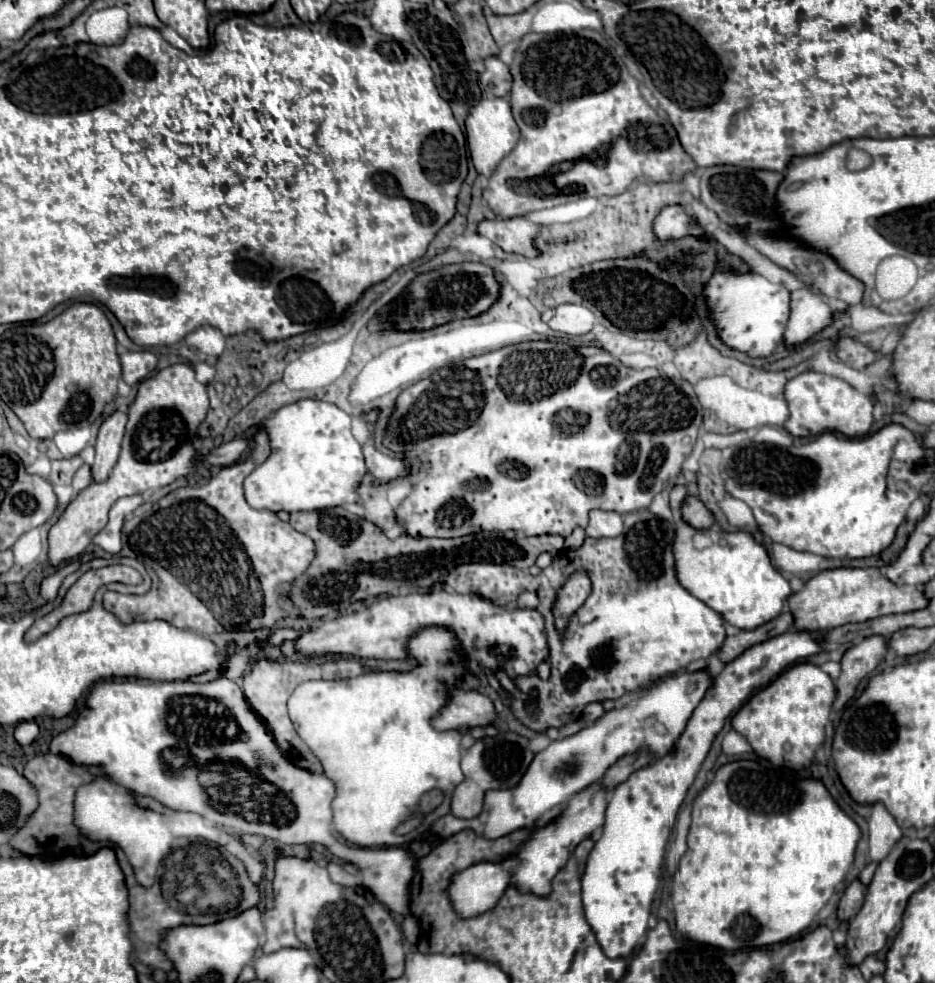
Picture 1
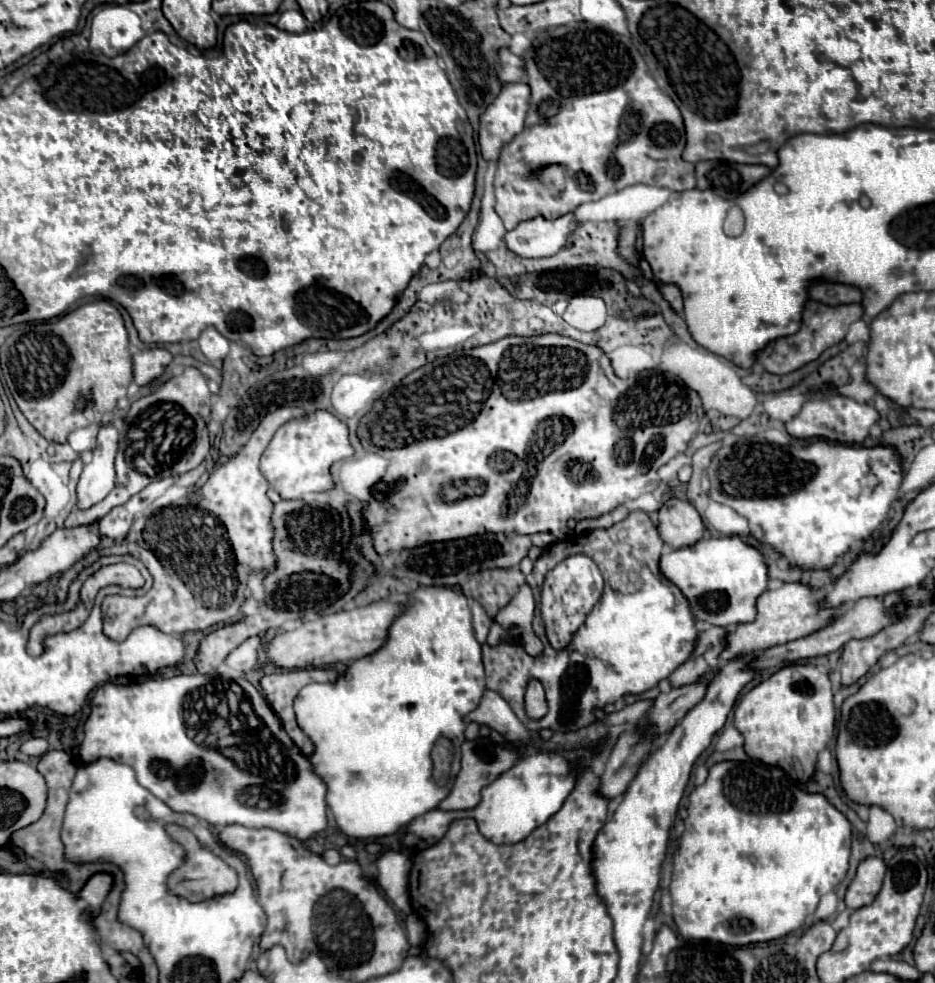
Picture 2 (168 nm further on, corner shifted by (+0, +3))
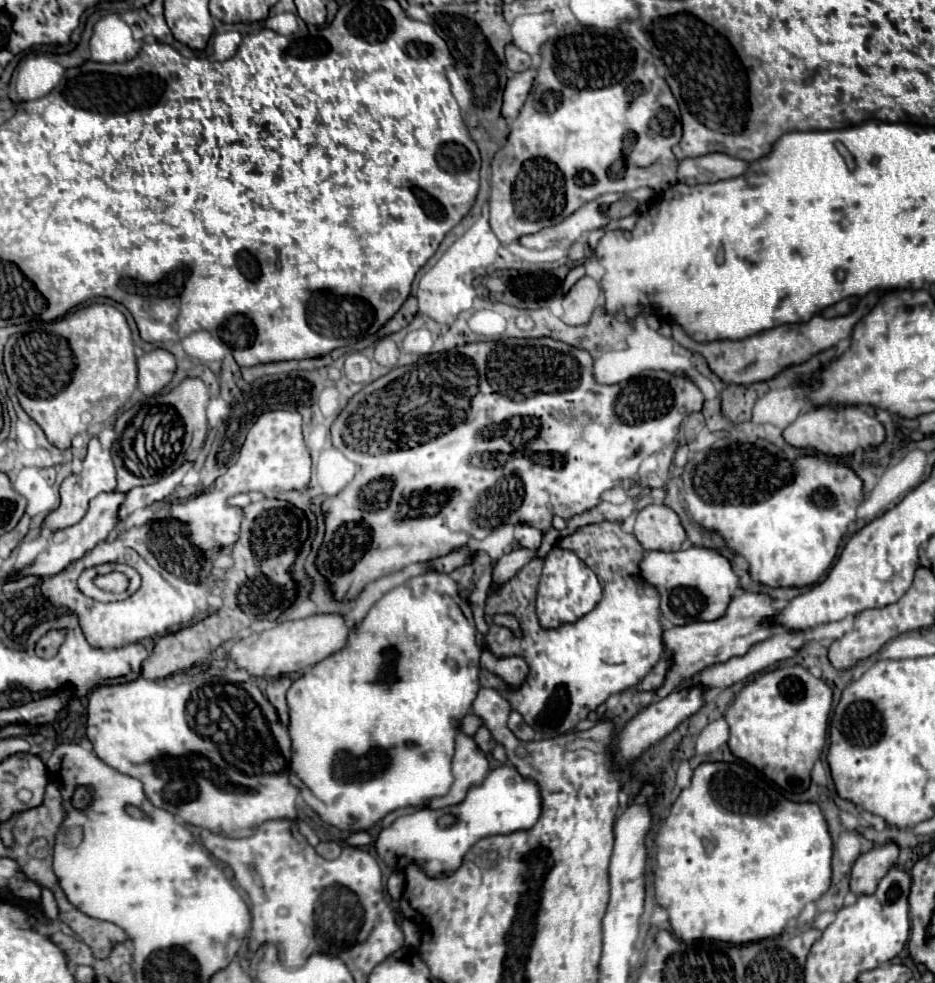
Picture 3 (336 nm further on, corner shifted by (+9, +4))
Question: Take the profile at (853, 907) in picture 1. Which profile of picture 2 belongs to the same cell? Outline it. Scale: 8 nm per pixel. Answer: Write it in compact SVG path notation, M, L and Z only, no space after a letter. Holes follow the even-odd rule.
M881 857L863 859L857 867L855 879L851 881L851 885L847 889L847 895L845 895L847 907L859 909L859 907L869 905L881 891L885 871L887 871L887 865Z

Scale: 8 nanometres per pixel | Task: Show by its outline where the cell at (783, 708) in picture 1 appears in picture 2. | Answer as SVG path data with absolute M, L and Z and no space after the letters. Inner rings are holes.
M791 663L747 691L735 709L735 727L745 739L745 753L767 765L781 767L791 779L807 783L815 771L817 755L835 731L833 689L825 671Z

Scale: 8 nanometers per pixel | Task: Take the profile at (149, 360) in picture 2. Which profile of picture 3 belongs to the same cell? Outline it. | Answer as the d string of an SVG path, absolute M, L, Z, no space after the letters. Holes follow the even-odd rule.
M156 348L138 358L138 388L146 396L152 396L172 380L174 370L174 356L162 348Z

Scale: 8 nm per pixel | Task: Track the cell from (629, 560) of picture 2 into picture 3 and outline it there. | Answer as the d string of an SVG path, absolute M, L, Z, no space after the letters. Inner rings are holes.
M600 522L578 528L574 534L564 536L556 544L558 548L572 550L584 560L598 576L602 586L602 600L592 612L582 616L574 624L562 624L554 630L544 630L536 622L534 596L540 580L544 558L534 556L514 578L504 584L490 586L492 594L486 598L486 614L512 612L520 620L522 638L516 638L508 628L494 626L486 634L486 648L498 656L522 656L530 666L524 684L516 690L494 672L482 670L480 684L494 688L504 696L512 710L520 712L526 724L546 738L560 736L566 730L576 728L580 720L586 720L588 712L596 710L610 694L624 692L636 686L646 672L650 672L660 656L664 656L664 626L660 614L658 590L640 578L640 562L644 548L634 534L622 530L620 522ZM550 714L550 716L544 716Z

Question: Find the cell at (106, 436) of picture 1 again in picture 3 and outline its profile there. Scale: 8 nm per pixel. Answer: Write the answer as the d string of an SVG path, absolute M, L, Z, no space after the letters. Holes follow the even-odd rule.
M92 438L88 442L88 454L84 458L84 468L80 474L70 474L62 486L60 486L60 496L62 496L62 502L58 506L58 510L54 510L52 514L46 516L46 522L44 522L44 528L48 530L60 530L60 528L68 528L76 522L80 522L88 510L88 502L92 498L96 498L98 494L102 492L112 492L116 488L116 470L114 470L114 464L112 464L112 458L110 458L110 452L102 448L100 440L98 438Z

